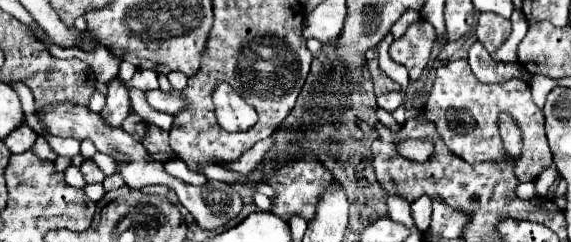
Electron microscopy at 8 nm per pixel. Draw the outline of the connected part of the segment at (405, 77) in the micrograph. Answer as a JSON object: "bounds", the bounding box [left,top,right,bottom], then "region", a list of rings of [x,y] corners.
{"bounds":[377,32,409,89],"region":[[[389,32],[381,44],[377,46],[377,54],[380,68],[389,76],[393,81],[400,82],[403,85],[403,89],[406,89],[409,83],[409,72],[407,69],[396,62],[391,60],[388,50],[393,42],[393,34]]]}

